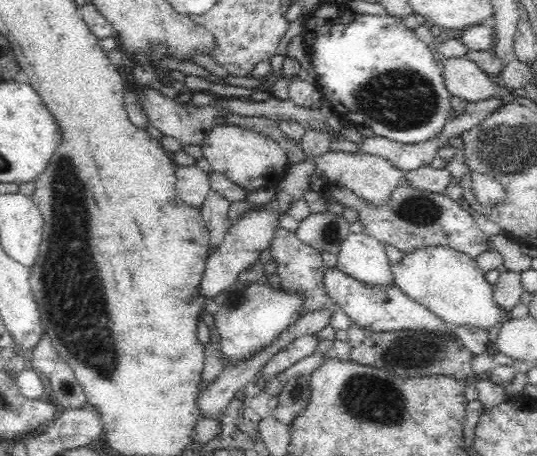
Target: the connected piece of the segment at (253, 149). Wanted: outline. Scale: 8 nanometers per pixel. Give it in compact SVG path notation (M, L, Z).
M216 125L207 134L201 146L203 158L207 160L213 171L225 175L231 182L251 193L259 188L273 188L286 174L289 157L281 149L281 145L260 132L231 125Z

